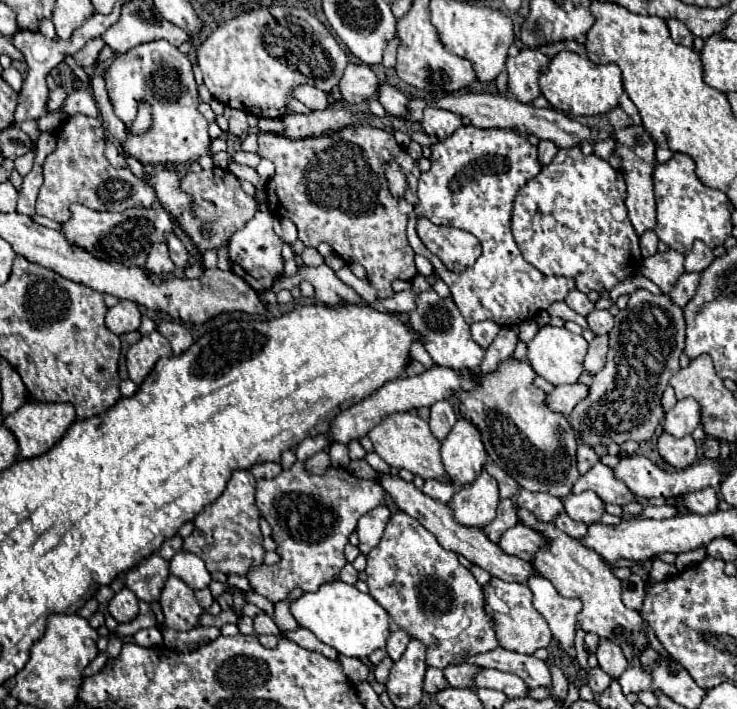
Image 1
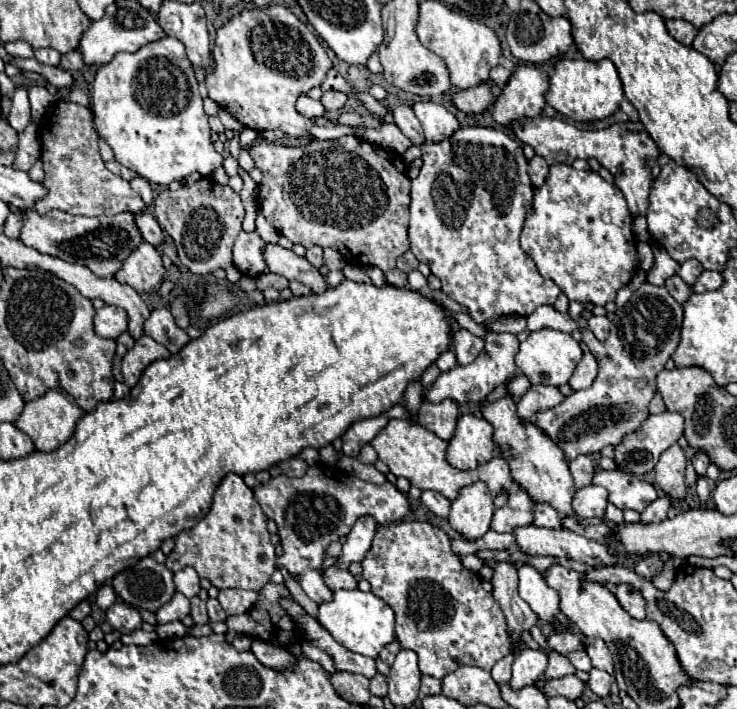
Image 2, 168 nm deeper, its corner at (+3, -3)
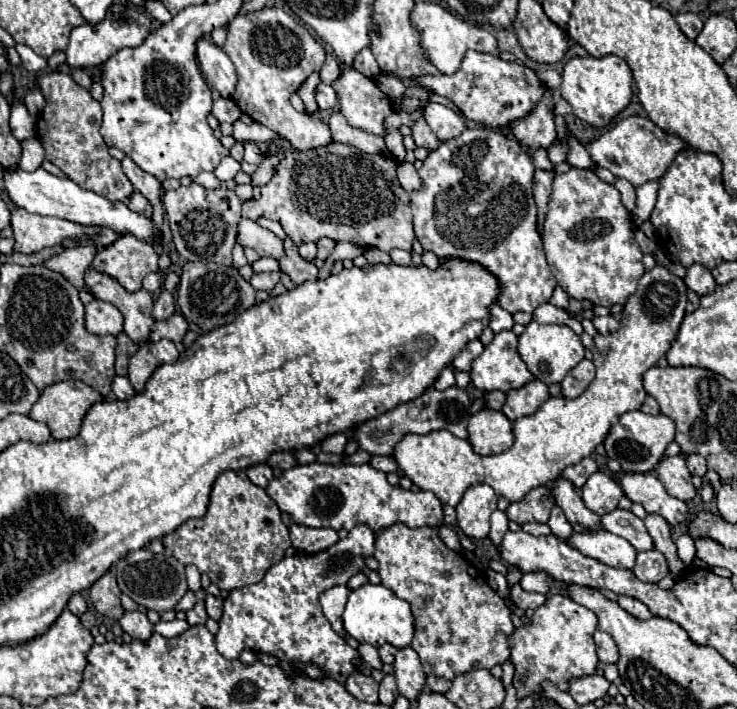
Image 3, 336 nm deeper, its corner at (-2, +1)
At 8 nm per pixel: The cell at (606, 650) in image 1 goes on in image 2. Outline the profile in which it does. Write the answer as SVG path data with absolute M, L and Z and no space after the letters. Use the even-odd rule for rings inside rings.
M595 638L587 644L587 654L593 662L593 668L599 668L599 670L605 670L609 674L613 674L613 658L609 654L609 648L605 646L605 642L601 638Z

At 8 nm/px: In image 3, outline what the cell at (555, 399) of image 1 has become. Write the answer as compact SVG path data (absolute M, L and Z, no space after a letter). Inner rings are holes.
M534 380L518 390L508 390L506 392L506 402L502 406L502 412L510 418L510 420L518 420L524 416L530 416L536 412L536 408L546 402L546 398L550 398L548 394L548 386L542 384L540 380Z

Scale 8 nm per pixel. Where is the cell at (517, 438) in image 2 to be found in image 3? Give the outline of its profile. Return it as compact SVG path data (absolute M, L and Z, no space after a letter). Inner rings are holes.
M558 478L556 486L552 488L552 494L556 504L564 510L570 524L580 524L588 532L600 530L600 516L584 506L580 488L576 488L572 482L566 482L564 478Z

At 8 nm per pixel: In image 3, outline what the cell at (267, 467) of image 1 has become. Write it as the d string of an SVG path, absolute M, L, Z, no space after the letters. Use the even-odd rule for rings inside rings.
M258 464L258 466L254 466L254 468L248 468L246 472L248 472L248 478L250 478L254 484L262 486L262 488L266 488L268 482L272 480L272 470L270 470L266 464Z

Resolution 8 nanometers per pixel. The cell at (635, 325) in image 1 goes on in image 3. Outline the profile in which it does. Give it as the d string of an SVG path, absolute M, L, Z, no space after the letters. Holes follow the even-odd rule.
M656 264L652 270L644 272L636 294L628 298L622 310L620 328L610 336L596 334L592 360L596 376L578 398L548 398L534 414L516 420L514 446L494 456L476 454L468 440L452 436L448 430L424 436L408 434L394 450L398 466L420 490L436 494L442 504L448 506L456 506L472 484L488 484L494 488L496 496L504 496L508 502L522 500L532 488L558 480L564 468L588 458L624 412L640 410L646 398L642 374L656 366L666 350L670 350L682 324L684 308L684 280L666 266Z

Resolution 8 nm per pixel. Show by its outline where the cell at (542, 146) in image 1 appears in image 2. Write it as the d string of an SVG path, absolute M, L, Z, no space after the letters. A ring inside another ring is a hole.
M535 154L535 156L529 160L529 176L531 176L533 186L535 186L535 188L537 188L537 186L541 186L541 184L545 182L547 174L549 174L549 164L545 162L545 158L543 158L543 156Z

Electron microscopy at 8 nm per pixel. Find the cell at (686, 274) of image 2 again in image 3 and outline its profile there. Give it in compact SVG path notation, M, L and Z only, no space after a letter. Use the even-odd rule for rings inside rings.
M694 264L694 266L690 266L688 272L686 272L684 282L686 282L686 286L688 286L692 292L696 292L698 296L712 294L714 288L716 288L716 282L714 282L710 270L704 268L702 264Z

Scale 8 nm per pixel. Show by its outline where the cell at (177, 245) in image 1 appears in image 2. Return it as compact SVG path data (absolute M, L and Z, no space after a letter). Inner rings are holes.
M141 212L137 216L137 226L143 234L143 240L147 240L151 246L155 246L157 250L161 250L161 246L165 244L165 234L161 230L161 226L157 224L157 220L153 218L153 214L149 212Z

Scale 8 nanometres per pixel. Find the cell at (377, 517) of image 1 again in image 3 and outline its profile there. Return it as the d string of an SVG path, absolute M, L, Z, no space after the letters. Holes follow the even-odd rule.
M358 524L334 546L316 554L286 556L266 570L262 582L230 590L224 600L224 614L218 622L218 652L228 660L236 660L242 650L270 654L288 676L306 676L302 670L294 668L294 664L314 664L322 668L324 678L332 678L340 684L352 674L370 676L372 666L368 662L362 660L360 668L354 666L354 660L360 658L358 650L334 634L330 622L326 622L322 614L318 598L332 586L348 584L348 580L366 566L364 560L372 554L374 534L366 524Z

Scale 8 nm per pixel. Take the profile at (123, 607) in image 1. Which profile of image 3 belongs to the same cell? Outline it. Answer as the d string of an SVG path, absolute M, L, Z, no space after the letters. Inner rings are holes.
M124 612L124 616L118 620L122 630L128 632L134 640L148 640L152 636L152 624L146 618L144 612Z

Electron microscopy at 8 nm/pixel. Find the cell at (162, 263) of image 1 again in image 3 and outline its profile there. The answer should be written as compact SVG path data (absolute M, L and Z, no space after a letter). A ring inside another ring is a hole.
M124 234L110 246L98 250L90 266L118 280L128 292L136 292L142 288L142 278L158 270L158 254L152 246L146 246L146 242Z

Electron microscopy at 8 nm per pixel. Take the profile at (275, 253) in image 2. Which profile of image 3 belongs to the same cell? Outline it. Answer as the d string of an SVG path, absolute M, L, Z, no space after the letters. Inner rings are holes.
M242 218L238 222L238 244L244 248L248 246L256 250L260 256L280 258L284 254L282 240L276 238L270 230L258 226L254 220L248 220L248 218Z

